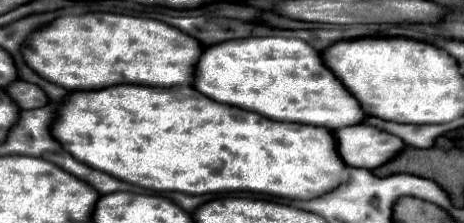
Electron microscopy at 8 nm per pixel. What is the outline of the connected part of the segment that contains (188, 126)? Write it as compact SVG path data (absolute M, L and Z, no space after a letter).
M114 85L98 91L72 91L58 105L58 123L54 123L52 133L84 165L150 191L180 191L188 195L256 191L288 199L314 199L336 189L346 179L346 165L338 157L328 129L272 121L260 113L218 103L194 87L150 89L144 85Z

